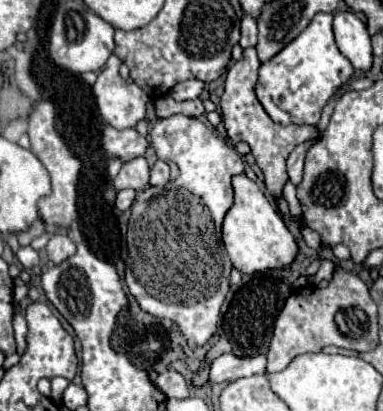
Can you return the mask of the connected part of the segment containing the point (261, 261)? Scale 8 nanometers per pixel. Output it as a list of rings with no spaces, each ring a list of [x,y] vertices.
[[[245,174],[233,176],[233,190],[235,202],[223,220],[223,244],[233,266],[241,274],[289,268],[299,254],[299,248],[281,214],[269,204],[267,196],[259,190],[259,186]]]

